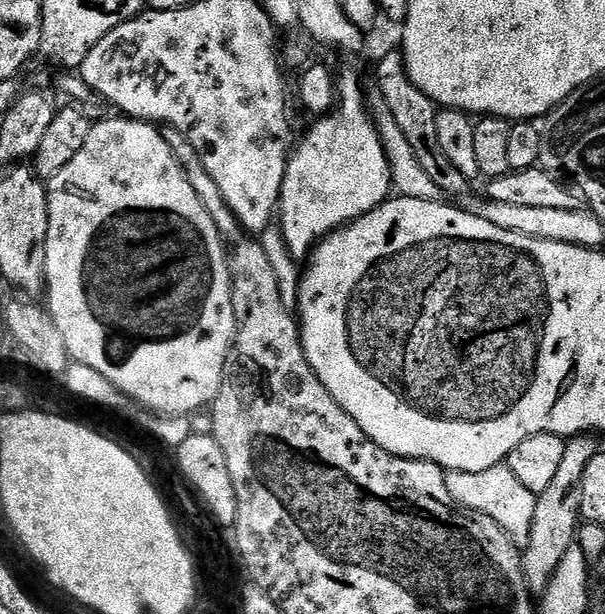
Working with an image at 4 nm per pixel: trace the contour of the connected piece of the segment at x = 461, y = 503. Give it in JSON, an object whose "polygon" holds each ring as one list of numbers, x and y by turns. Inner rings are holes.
{"polygon":[[499,465,484,469,484,473,446,471,446,489,459,507,467,507,476,513,492,517,496,525,500,525,500,529,504,529,511,539,525,541,528,537,538,501,531,491,524,489,524,485,516,481,516,477,512,477,509,467]]}

